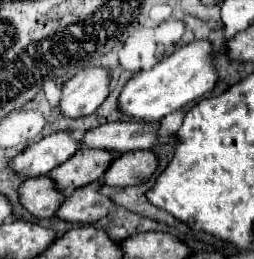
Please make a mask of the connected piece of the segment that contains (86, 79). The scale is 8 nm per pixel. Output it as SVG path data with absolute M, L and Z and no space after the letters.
M86 68L70 78L62 88L60 114L68 118L90 116L110 94L110 72L106 68Z

